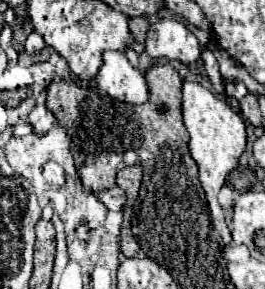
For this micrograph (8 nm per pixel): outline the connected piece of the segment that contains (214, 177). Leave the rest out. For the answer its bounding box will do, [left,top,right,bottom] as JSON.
[182,81,246,245]

